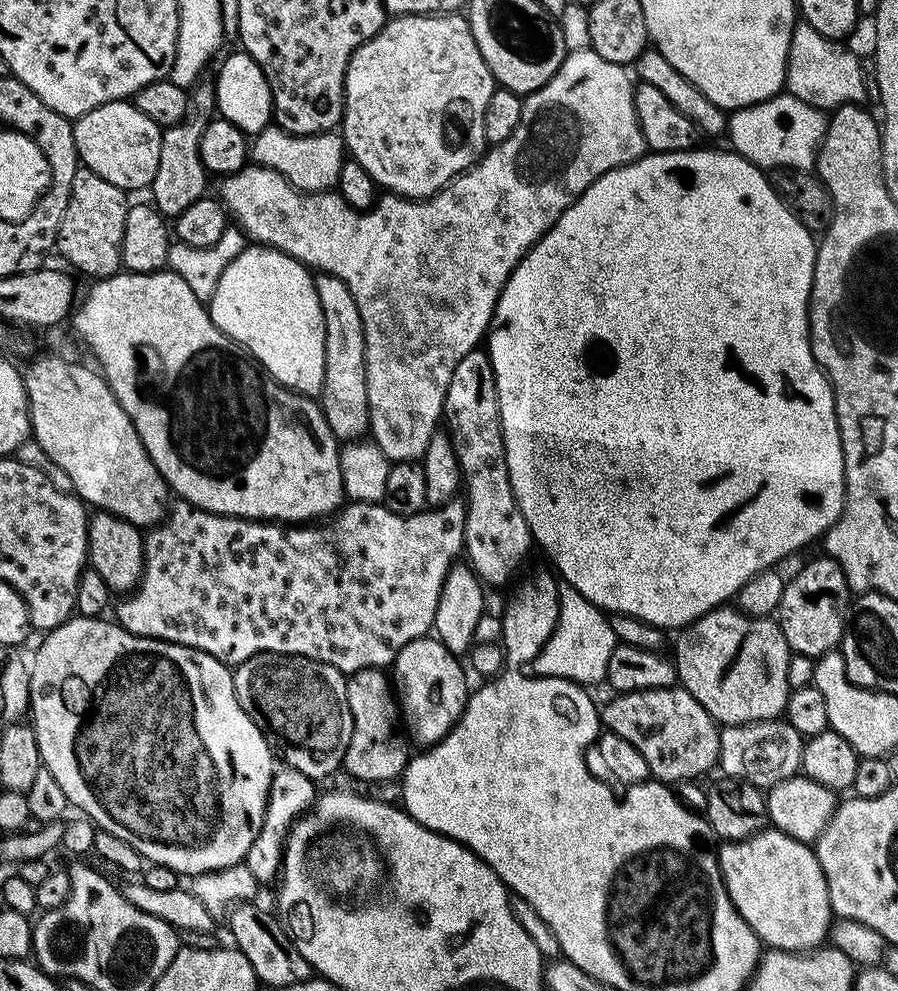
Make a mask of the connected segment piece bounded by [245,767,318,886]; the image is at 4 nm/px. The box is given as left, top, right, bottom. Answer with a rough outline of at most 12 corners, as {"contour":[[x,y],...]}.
{"contour":[[289,767],[273,775],[245,866],[262,886],[282,871],[284,841],[317,785]]}

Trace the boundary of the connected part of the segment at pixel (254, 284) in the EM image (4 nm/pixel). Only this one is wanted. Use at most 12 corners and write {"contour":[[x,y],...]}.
{"contour":[[245,246],[208,316],[265,373],[324,386],[324,311],[293,256]]}

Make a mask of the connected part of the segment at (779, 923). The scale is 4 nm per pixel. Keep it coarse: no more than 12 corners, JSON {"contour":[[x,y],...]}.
{"contour":[[765,830],[719,845],[761,945],[811,952],[834,923],[815,851]]}

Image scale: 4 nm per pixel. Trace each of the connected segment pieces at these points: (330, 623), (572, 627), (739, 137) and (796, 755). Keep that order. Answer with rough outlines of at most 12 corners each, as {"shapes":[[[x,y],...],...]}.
{"shapes":[[[452,506],[329,528],[177,508],[115,623],[235,666],[387,669]],[[581,595],[530,664],[537,676],[593,686],[618,633]],[[787,94],[728,116],[731,151],[761,170],[811,169],[828,129]],[[787,719],[720,728],[719,771],[761,790],[801,771]]]}

